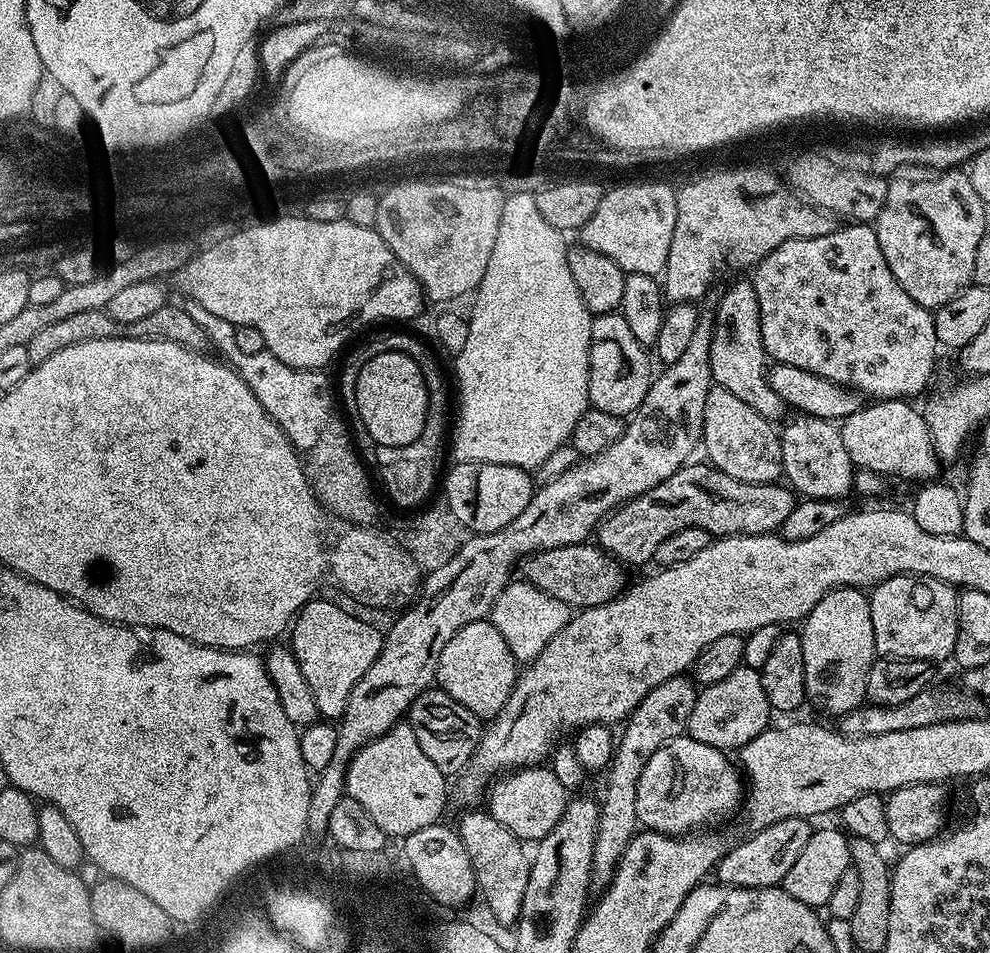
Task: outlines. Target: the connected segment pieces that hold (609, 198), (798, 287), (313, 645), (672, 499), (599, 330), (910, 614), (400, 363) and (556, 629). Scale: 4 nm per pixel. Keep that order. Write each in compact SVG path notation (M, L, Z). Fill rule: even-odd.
M620 184L601 195L598 210L594 210L594 218L586 222L578 230L579 243L590 252L606 254L606 258L614 258L625 274L637 272L647 276L659 277L664 271L670 254L670 238L674 238L674 222L676 221L677 189L668 184Z
M852 222L818 238L782 242L755 265L755 272L751 282L758 294L762 342L775 363L810 370L810 374L844 384L873 401L916 398L912 396L931 382L938 351L933 313L902 290L882 254L882 246L878 246L871 223Z
M313 598L301 608L290 628L291 650L306 682L310 682L316 709L328 722L339 721L344 715L349 694L358 686L362 674L374 666L384 645L382 632L358 617L340 604L331 605L326 599Z
M689 462L666 482L613 508L600 522L598 544L625 566L644 564L655 557L658 542L674 530L701 528L716 538L775 533L797 502L797 493L783 483L738 482L707 463Z
M619 311L593 315L588 351L588 403L611 416L631 417L644 404L654 379L645 345L634 338L630 325Z
M891 576L870 592L874 642L881 657L937 662L953 655L958 638L957 589L933 576Z
M401 352L378 354L362 366L356 382L355 415L360 416L362 423L370 432L373 441L381 448L401 448L410 446L422 426L426 426L428 409L428 391L426 378L414 358Z
M516 578L505 586L502 594L498 594L490 619L498 634L506 638L506 646L510 646L516 661L527 666L566 627L570 609L566 602L558 602L558 598L546 594L546 590L540 590L523 578Z

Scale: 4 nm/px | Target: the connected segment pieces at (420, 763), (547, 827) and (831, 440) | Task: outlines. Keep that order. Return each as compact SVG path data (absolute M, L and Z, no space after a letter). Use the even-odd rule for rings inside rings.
M406 722L395 724L390 731L382 734L376 740L372 740L364 748L359 748L355 758L348 764L348 774L346 777L346 792L358 802L358 806L362 806L362 810L366 810L366 814L370 814L370 818L374 818L374 822L378 822L378 826L383 830L385 837L403 838L414 834L414 830L422 830L422 826L430 826L437 823L441 819L440 816L444 812L444 803L448 800L448 788L444 785L446 780L445 773L438 770L438 766L434 766L434 762L430 762L430 758L426 758L426 754L422 754L422 746L418 746L418 738L414 738L414 730Z
M548 766L509 771L491 785L490 796L491 792L492 801L486 805L487 811L521 842L539 842L543 836L550 834L550 830L558 826L570 799L570 792L558 782Z
M803 414L793 415L793 420L789 419L783 425L780 437L780 463L783 475L788 476L787 483L801 497L810 500L844 500L847 492L854 488L854 465L850 454L846 454L846 446L842 442L842 434L839 427L831 420L823 420L817 416L806 416Z

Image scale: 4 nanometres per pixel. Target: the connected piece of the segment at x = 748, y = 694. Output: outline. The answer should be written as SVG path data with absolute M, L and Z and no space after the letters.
M742 666L734 670L730 678L722 678L722 682L707 685L697 695L694 710L690 710L687 735L693 736L698 742L706 742L706 746L739 750L770 727L768 716L771 712L772 707L768 705L759 671Z

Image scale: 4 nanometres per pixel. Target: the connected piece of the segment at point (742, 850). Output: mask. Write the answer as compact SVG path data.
M803 816L782 818L770 826L751 833L749 840L741 842L737 848L729 847L714 869L714 876L719 883L729 884L732 888L774 888L783 885L786 870L794 866L798 854L802 854L810 834L814 831L811 819Z

